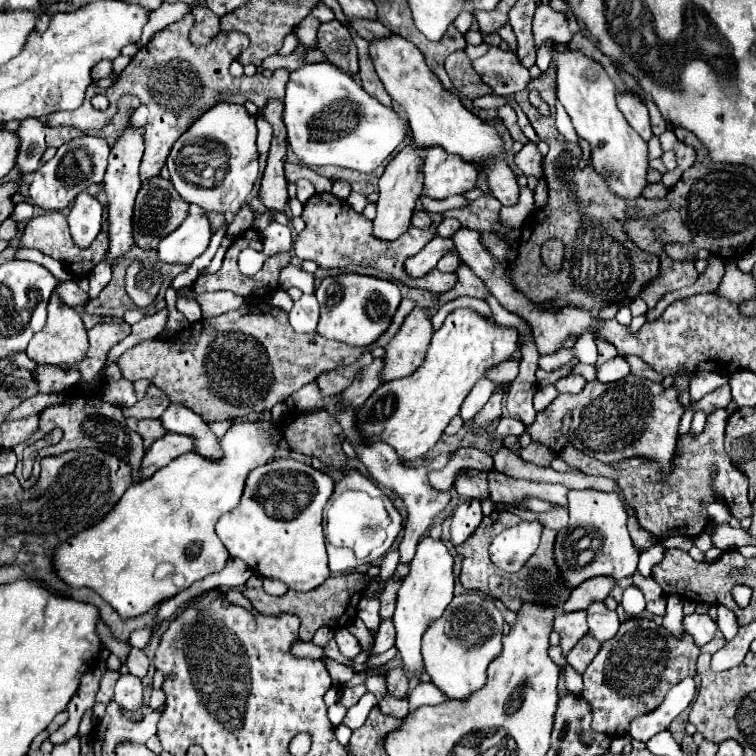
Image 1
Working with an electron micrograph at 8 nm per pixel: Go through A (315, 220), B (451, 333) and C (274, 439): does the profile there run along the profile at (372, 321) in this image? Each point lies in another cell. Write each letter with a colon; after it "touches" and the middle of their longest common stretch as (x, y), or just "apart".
A: touches (396, 282)
B: apart
C: apart

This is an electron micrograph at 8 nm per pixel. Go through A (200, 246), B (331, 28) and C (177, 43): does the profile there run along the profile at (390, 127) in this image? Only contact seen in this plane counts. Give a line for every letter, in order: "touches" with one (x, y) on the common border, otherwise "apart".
A: apart
B: touches (339, 67)
C: touches (285, 85)

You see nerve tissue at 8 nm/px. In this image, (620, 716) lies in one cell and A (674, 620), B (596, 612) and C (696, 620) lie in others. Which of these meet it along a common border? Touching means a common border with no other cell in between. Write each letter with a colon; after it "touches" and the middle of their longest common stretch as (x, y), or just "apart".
A: touches (670, 634)
B: touches (612, 636)
C: touches (693, 639)

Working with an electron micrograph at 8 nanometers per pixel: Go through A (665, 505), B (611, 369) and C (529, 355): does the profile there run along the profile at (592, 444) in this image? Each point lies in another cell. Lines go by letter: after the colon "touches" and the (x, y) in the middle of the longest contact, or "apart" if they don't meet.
A: touches (624, 458)
B: touches (613, 381)
C: touches (534, 419)

